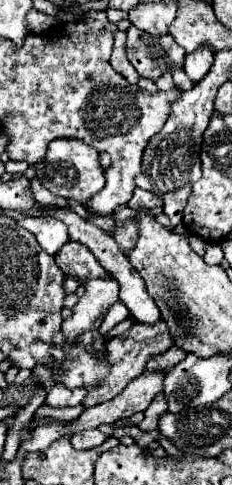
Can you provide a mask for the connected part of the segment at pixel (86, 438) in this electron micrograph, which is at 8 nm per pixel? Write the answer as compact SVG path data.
M93 428L93 430L83 430L83 432L77 432L71 436L71 444L77 448L77 450L89 450L89 448L95 448L95 446L101 446L109 436L103 434L101 430Z

